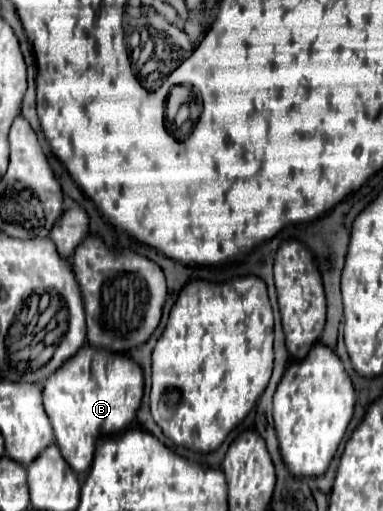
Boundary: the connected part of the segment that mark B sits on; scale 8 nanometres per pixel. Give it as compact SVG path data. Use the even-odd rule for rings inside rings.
M83 345L81 351L77 355L73 355L73 359L63 363L45 381L45 385L43 385L43 407L45 407L45 413L51 421L51 425L53 425L57 447L61 449L63 459L69 463L69 467L75 473L85 473L91 467L97 439L117 435L133 423L137 409L141 407L141 399L143 399L143 369L133 359L129 359L121 353L97 349L97 347L91 347L91 345Z

